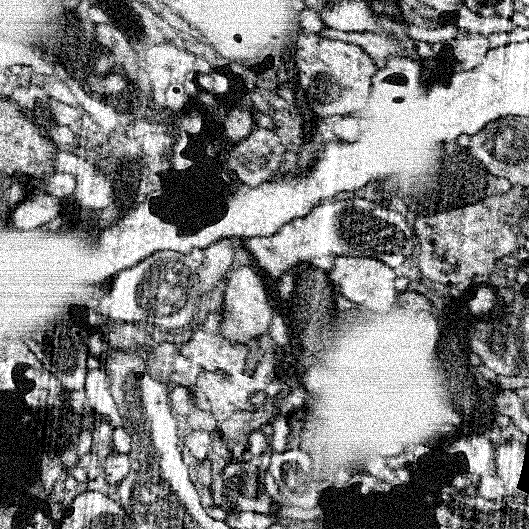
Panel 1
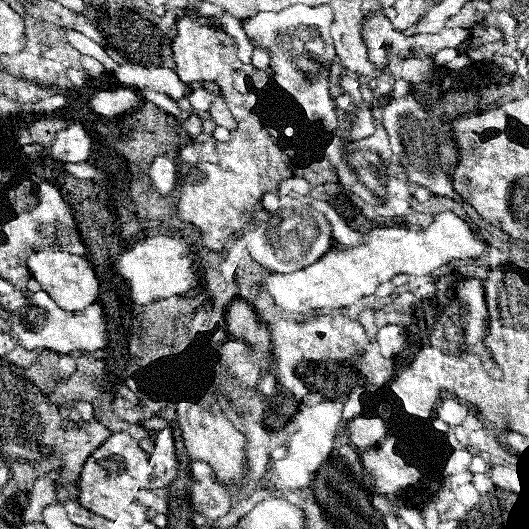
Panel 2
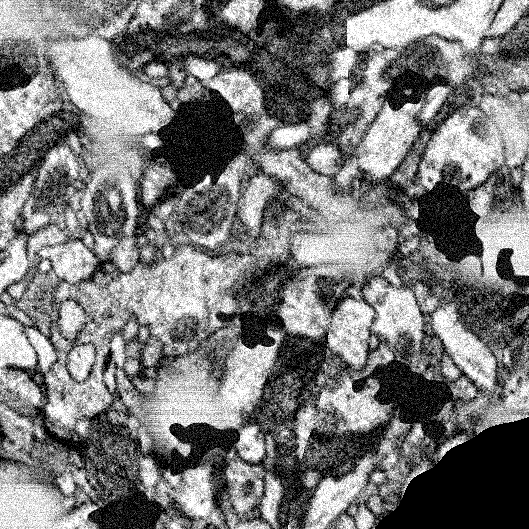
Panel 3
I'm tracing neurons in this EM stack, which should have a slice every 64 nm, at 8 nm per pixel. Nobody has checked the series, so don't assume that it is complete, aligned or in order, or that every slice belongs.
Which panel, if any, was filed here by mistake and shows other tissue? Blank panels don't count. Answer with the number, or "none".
none

